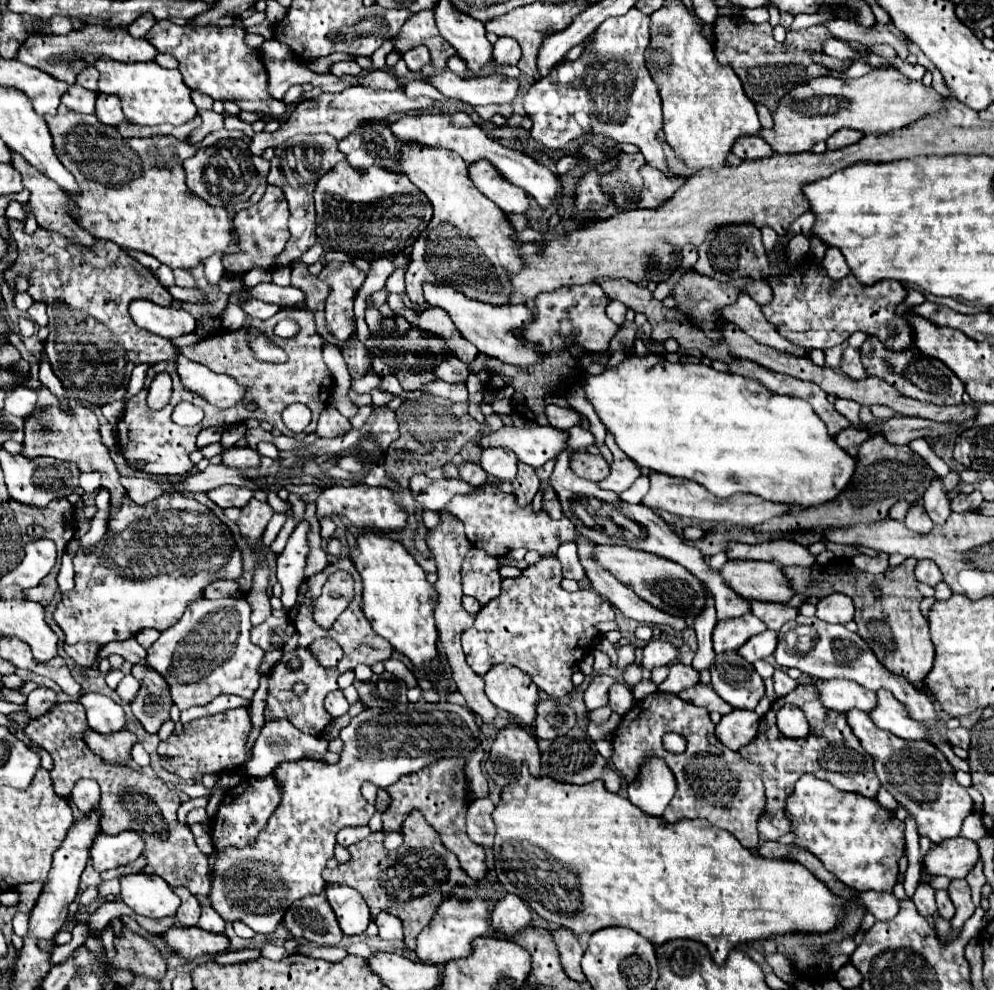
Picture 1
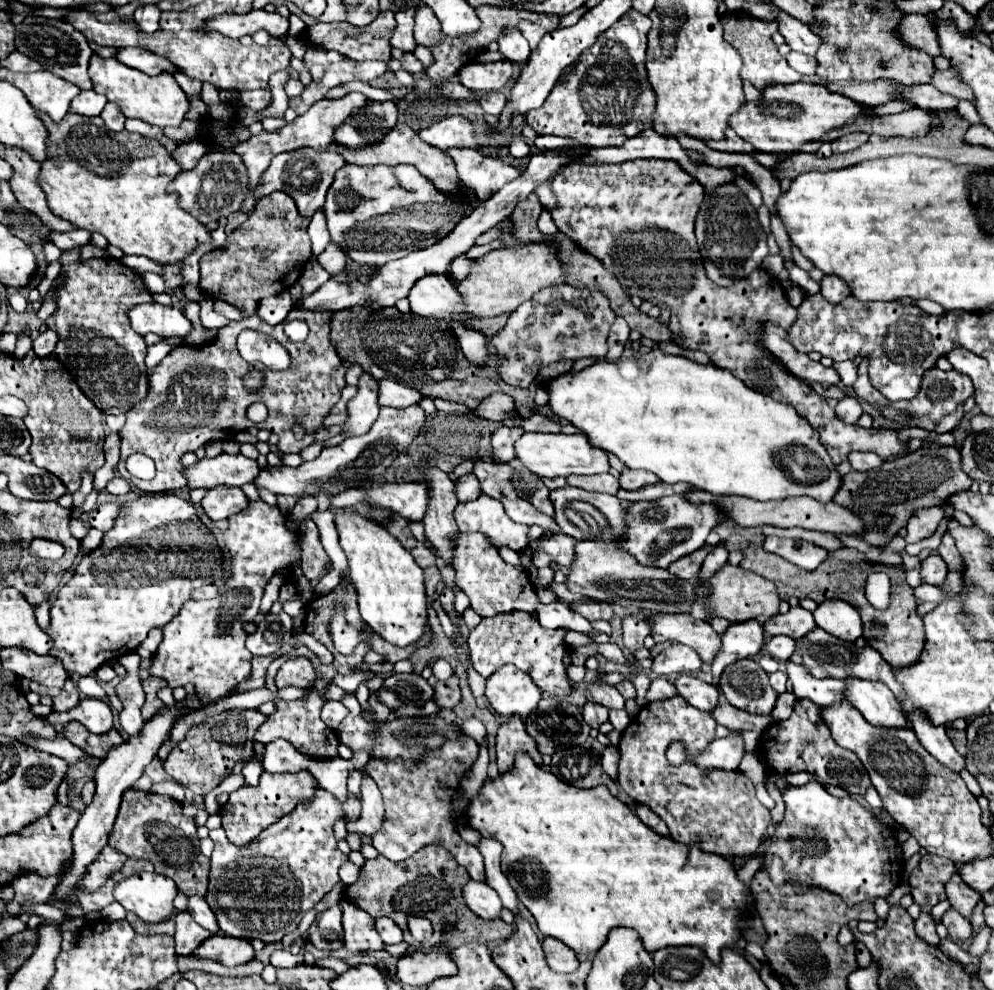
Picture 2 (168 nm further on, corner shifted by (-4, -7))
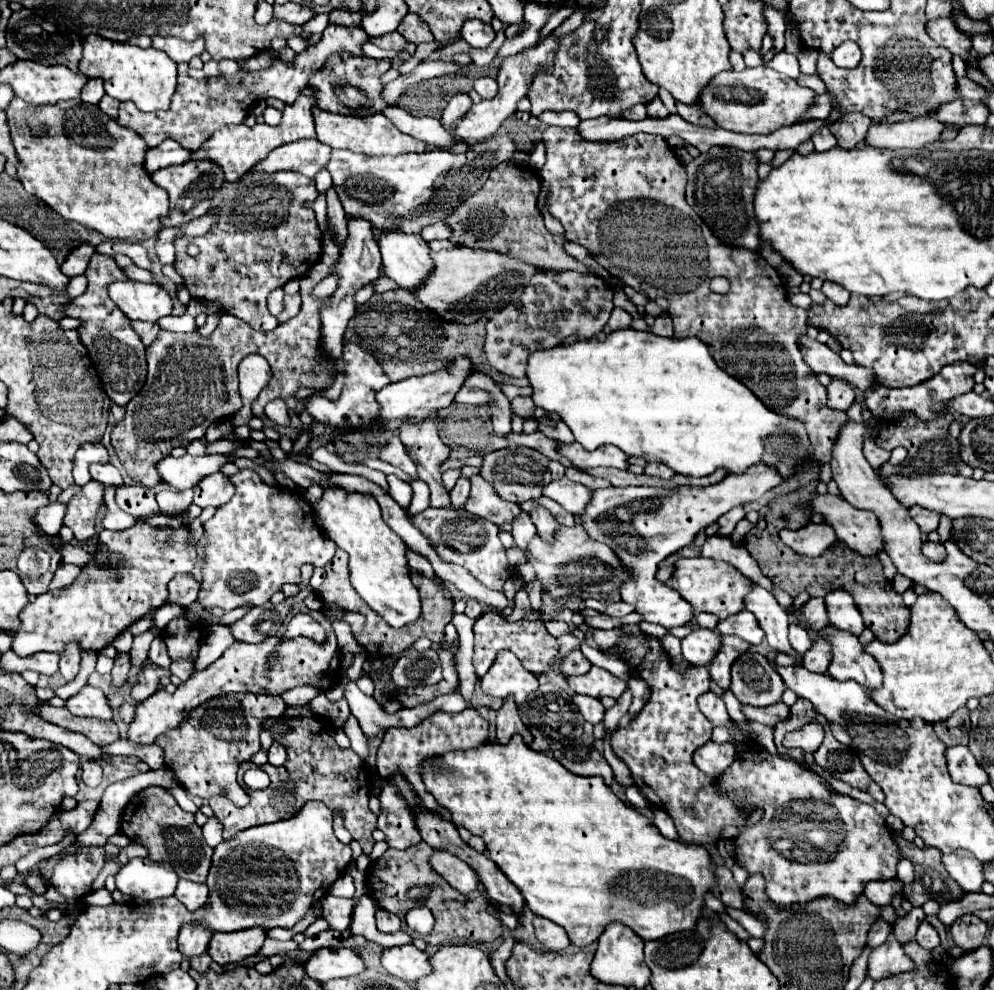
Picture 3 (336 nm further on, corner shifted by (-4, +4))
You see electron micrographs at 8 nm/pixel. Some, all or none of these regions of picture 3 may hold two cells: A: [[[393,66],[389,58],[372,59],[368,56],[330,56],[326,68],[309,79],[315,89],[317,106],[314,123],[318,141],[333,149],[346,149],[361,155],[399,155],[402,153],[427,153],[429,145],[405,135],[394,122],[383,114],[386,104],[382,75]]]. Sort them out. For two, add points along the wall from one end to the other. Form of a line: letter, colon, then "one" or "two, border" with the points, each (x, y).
A: two, border (317, 105), (319, 108), (335, 112), (339, 115), (370, 116), (376, 113), (382, 114)

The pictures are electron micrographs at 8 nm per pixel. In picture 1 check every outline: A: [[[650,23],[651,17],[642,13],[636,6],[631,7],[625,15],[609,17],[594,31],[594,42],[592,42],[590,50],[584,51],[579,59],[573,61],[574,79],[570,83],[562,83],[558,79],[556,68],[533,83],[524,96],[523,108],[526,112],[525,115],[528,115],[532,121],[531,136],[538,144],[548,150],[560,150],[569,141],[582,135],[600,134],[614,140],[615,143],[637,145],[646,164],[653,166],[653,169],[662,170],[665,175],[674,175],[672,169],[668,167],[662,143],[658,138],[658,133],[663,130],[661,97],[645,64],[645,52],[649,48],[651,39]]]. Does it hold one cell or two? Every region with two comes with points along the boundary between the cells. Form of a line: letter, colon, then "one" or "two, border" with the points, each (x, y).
A: one

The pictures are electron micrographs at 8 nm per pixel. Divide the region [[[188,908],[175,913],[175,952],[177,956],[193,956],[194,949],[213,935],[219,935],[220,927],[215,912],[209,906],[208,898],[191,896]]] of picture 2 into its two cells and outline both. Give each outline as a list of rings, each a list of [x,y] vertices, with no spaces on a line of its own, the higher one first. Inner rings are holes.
[[[191,896],[188,898],[187,914],[192,916],[196,923],[200,924],[202,928],[209,931],[212,935],[219,935],[220,927],[216,921],[215,912],[209,906],[208,898],[200,896]]]
[[[180,911],[173,916],[175,921],[175,952],[177,956],[193,956],[194,949],[198,948],[207,938],[213,936],[209,931],[196,923],[186,911]]]

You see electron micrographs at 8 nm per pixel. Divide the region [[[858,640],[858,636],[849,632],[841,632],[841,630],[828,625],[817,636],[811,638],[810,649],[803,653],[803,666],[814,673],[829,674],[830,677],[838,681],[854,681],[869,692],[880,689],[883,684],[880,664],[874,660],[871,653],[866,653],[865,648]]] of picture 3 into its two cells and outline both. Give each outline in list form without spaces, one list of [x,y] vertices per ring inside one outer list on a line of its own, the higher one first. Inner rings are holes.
[[[826,626],[819,634],[829,638],[833,650],[828,674],[838,681],[851,680],[869,692],[882,688],[883,673],[871,653],[866,653],[858,636]]]
[[[817,634],[811,638],[811,647],[803,653],[803,666],[808,671],[821,675],[828,674],[832,662],[833,650],[829,638]]]

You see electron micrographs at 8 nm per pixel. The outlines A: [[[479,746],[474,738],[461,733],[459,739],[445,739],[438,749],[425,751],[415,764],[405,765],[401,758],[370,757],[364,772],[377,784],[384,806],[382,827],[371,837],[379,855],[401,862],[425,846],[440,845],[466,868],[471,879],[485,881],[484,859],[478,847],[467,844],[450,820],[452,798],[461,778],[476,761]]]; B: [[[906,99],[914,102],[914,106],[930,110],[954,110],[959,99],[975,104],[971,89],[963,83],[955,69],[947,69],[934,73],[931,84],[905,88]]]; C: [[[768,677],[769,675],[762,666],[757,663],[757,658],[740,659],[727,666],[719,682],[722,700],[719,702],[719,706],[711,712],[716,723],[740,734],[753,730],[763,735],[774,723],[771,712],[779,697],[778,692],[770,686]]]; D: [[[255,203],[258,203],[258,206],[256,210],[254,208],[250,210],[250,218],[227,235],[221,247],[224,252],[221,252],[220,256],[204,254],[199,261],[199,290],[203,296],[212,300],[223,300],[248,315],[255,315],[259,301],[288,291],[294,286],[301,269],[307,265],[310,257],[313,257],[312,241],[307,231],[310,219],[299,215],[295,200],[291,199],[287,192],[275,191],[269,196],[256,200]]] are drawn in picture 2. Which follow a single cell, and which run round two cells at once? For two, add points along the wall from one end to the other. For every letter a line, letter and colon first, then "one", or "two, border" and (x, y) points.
A: one
B: two, border (931, 84), (941, 91), (951, 93), (959, 98)
C: two, border (722, 700), (724, 699), (732, 706), (744, 711), (770, 716)
D: one

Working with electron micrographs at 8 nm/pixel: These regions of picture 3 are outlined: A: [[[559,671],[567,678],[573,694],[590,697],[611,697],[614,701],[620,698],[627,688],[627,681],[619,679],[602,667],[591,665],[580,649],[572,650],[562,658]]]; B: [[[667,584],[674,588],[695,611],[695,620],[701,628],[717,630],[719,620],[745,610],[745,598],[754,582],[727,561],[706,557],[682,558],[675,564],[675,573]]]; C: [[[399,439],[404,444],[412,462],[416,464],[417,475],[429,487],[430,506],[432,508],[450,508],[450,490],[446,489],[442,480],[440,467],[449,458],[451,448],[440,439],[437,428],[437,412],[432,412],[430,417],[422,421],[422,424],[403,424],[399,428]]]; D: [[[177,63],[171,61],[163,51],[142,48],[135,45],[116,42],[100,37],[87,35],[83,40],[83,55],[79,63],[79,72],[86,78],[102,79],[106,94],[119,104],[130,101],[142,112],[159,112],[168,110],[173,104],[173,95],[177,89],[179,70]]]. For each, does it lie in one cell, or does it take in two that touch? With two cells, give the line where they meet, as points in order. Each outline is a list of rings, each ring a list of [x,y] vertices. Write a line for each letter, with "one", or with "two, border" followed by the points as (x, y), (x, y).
A: two, border (591, 665), (583, 674), (568, 675), (566, 677)
B: two, border (695, 614), (701, 611), (711, 612), (718, 620)
C: one
D: one

